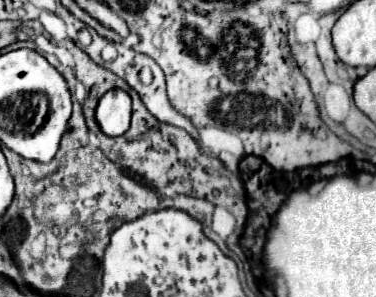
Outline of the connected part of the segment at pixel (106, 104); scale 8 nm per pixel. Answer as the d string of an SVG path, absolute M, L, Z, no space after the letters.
M123 89L107 91L97 105L97 123L109 137L119 137L131 123L131 97Z

